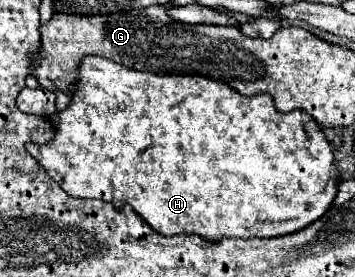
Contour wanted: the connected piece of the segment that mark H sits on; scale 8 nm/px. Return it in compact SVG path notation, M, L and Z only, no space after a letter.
M86 54L78 66L78 80L74 90L68 94L70 104L58 112L58 124L54 130L54 138L46 144L26 144L26 150L46 168L46 172L72 196L76 198L100 198L106 202L114 202L118 208L122 204L130 204L158 234L176 236L176 234L198 234L206 240L220 240L224 236L232 238L254 238L254 236L284 236L306 228L310 222L320 218L328 204L332 204L338 190L338 172L334 168L332 148L322 134L320 126L312 120L308 112L294 110L282 114L274 108L270 94L244 96L238 94L224 82L212 80L200 74L148 74L126 68L102 56Z

